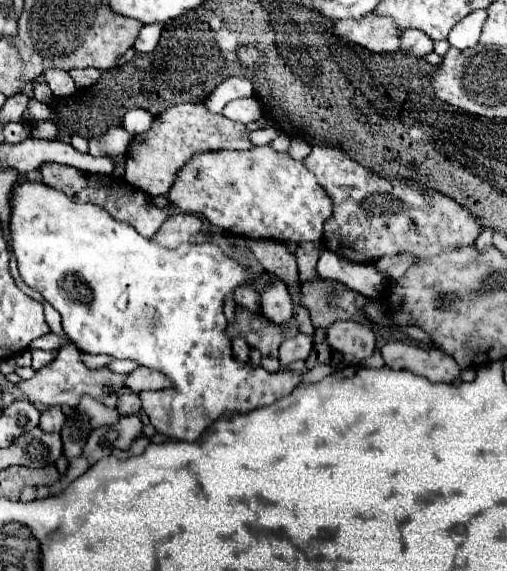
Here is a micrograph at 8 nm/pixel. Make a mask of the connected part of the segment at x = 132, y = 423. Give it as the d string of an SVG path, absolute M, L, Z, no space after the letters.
M132 415L132 417L120 417L120 421L114 425L118 431L118 439L114 441L114 447L118 449L128 449L130 443L142 435L142 421Z

